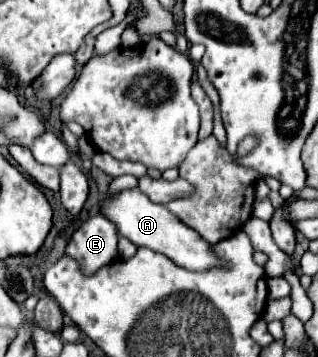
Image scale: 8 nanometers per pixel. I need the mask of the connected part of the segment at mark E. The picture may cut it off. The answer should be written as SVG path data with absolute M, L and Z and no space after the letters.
M98 213L94 217L88 217L84 225L78 227L66 247L66 255L74 257L86 275L92 275L118 257L116 243L116 225L106 215Z

